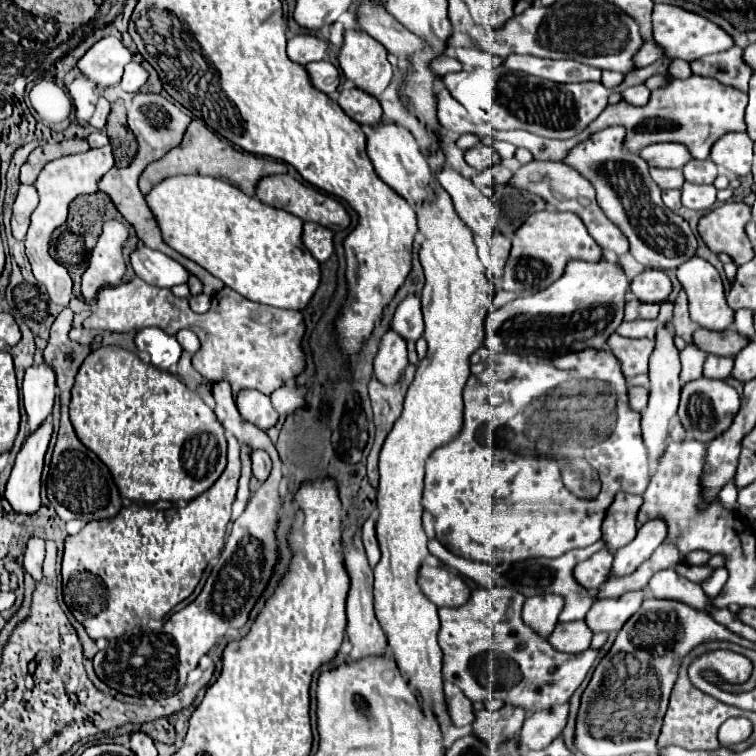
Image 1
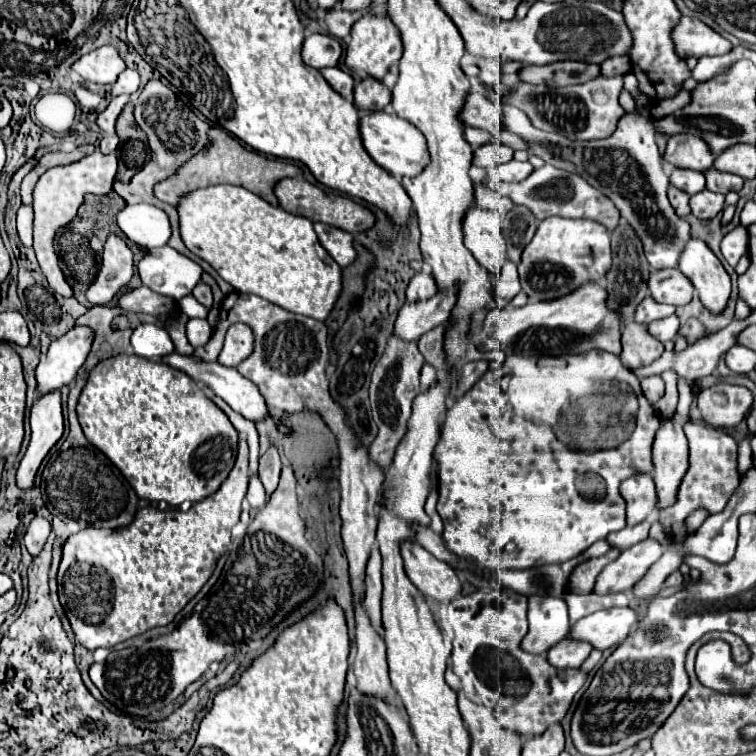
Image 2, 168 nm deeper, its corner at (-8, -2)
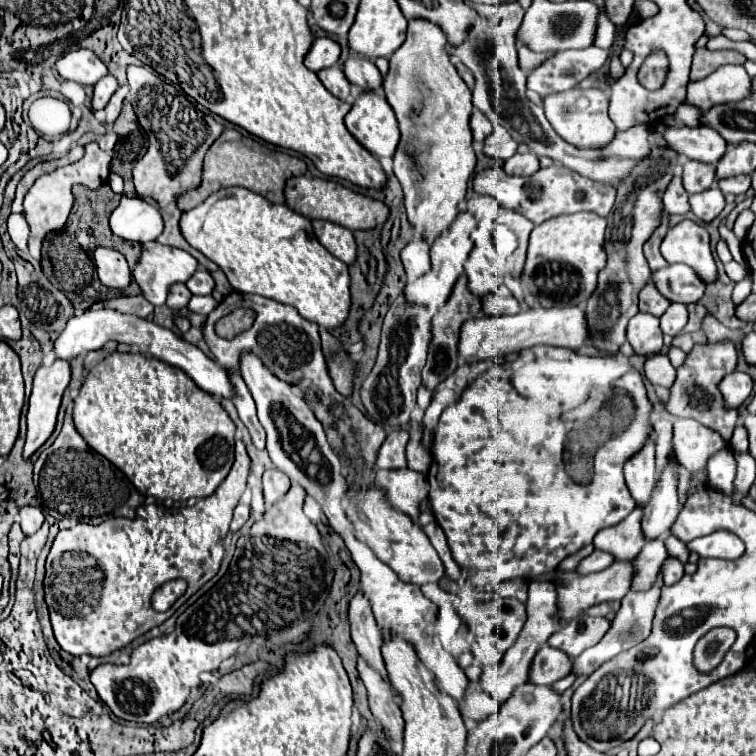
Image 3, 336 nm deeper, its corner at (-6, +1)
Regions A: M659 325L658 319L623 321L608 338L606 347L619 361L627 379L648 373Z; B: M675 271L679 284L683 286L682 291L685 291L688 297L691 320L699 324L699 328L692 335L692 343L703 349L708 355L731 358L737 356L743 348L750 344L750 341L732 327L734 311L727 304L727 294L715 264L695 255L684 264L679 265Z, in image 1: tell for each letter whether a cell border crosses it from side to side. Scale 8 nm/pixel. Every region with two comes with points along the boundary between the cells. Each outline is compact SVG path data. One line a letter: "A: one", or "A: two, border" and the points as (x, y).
A: two, border (615, 331), (620, 335), (649, 337), (653, 340)
B: two, border (699, 327), (707, 327), (712, 330), (722, 330), (726, 327), (731, 327)

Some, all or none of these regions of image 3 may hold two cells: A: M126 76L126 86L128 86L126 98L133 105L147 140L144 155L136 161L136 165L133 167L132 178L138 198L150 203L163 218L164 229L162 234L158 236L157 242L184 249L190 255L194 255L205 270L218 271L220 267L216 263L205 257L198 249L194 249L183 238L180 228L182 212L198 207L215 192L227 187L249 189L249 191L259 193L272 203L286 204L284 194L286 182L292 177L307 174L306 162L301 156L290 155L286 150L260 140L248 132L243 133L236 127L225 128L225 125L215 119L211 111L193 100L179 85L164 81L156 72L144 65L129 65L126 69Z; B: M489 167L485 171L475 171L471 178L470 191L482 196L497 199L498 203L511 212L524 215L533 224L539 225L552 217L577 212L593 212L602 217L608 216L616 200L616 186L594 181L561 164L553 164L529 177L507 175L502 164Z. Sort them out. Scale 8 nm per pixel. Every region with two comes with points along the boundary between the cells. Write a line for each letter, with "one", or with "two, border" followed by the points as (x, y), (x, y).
A: two, border (226, 128), (205, 151), (200, 184), (185, 192), (177, 200), (177, 205), (182, 211)
B: one

